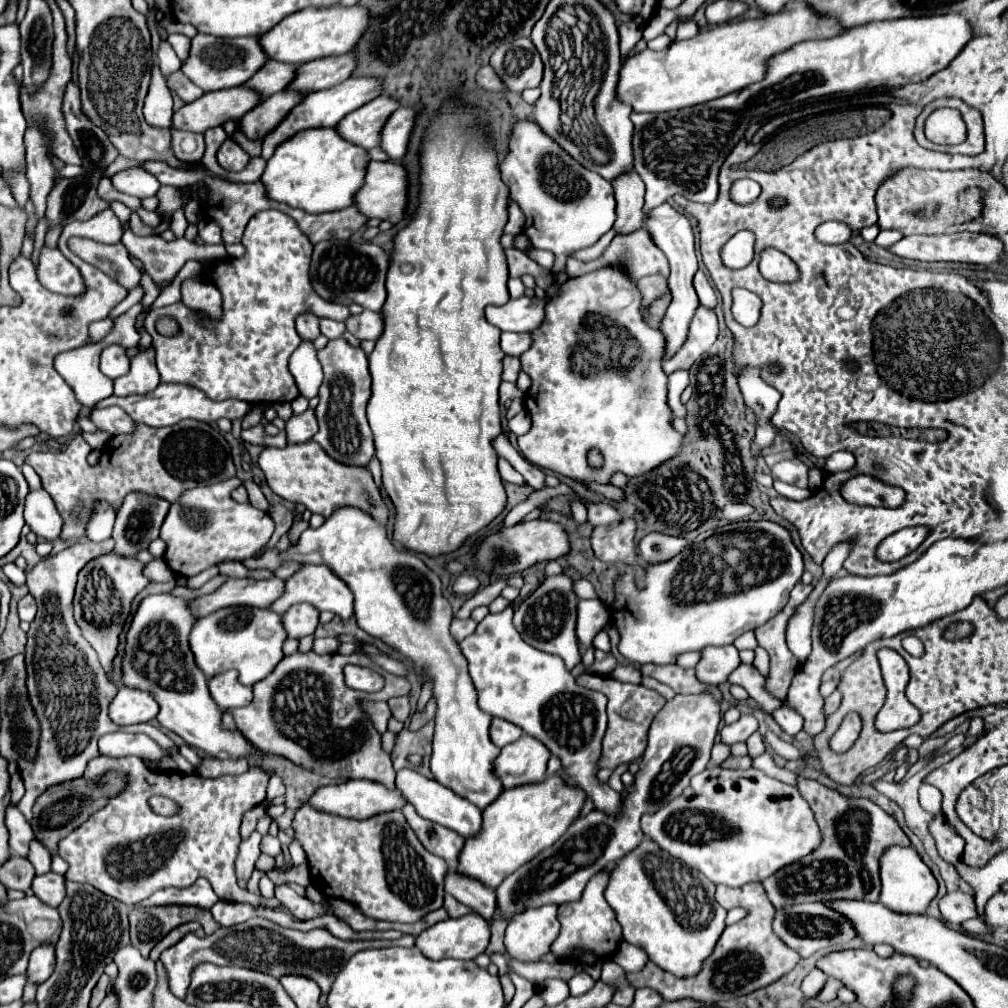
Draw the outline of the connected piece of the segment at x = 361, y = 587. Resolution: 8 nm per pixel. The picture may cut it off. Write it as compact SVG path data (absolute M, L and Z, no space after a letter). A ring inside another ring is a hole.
M338 508L320 528L306 528L298 544L292 544L286 552L268 548L260 558L246 560L246 568L274 572L282 560L324 564L352 588L358 626L410 660L420 684L432 684L432 698L436 700L432 776L458 796L474 802L480 810L496 800L502 784L492 774L492 762L500 754L500 748L488 736L492 716L476 704L476 690L466 668L466 658L450 634L454 612L442 594L440 578L416 554L396 548L388 540L386 530L358 508ZM424 606L428 608L426 614Z

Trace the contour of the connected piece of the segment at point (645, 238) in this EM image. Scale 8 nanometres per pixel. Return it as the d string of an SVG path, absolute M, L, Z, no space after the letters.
M642 228L642 230L638 230L638 232L630 234L630 236L616 236L598 260L578 262L574 258L568 258L568 262L566 262L566 274L568 274L568 278L578 278L578 276L584 276L586 272L594 272L594 270L606 268L610 264L618 264L618 268L622 268L622 272L626 272L626 276L630 276L632 280L640 280L642 276L648 276L648 274L668 276L668 270L670 270L666 256L654 246L654 242L650 240L648 232Z

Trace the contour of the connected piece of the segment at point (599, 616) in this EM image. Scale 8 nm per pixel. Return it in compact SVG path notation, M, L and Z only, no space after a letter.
M594 598L594 600L580 600L578 602L578 620L576 620L576 634L578 640L590 648L592 638L608 624L608 606Z

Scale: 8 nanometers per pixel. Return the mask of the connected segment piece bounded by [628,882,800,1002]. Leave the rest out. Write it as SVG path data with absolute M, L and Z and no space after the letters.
M750 882L740 888L726 888L722 890L722 894L724 898L752 898L752 906L746 908L748 916L744 920L736 922L734 926L726 926L712 956L704 962L702 972L694 978L676 978L664 970L658 972L658 966L648 962L642 972L628 974L628 980L634 988L650 986L656 992L660 992L664 1000L682 1000L682 998L692 998L698 1002L732 1000L732 998L750 994L758 988L764 988L766 984L772 984L774 980L782 978L786 972L790 972L798 964L800 960L798 952L794 952L792 948L786 948L786 944L782 944L778 936L774 936L772 922L774 922L776 910L770 904L760 882Z

